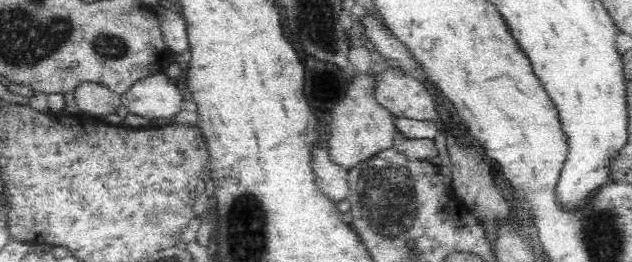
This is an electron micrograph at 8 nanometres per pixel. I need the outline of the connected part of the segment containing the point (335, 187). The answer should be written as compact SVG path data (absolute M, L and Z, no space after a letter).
M314 147L311 151L311 168L315 173L315 184L331 201L338 204L348 196L348 170L331 162L328 150Z

